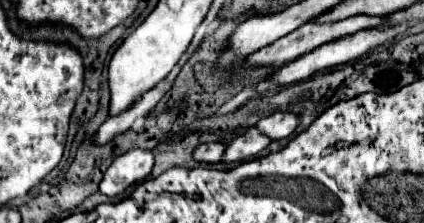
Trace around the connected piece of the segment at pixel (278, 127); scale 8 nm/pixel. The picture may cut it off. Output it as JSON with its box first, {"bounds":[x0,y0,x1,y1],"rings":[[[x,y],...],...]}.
{"bounds":[256,113,298,141],"rings":[[[272,113],[268,117],[262,117],[256,127],[260,133],[266,133],[272,141],[288,137],[298,125],[298,117],[294,113]]]}

